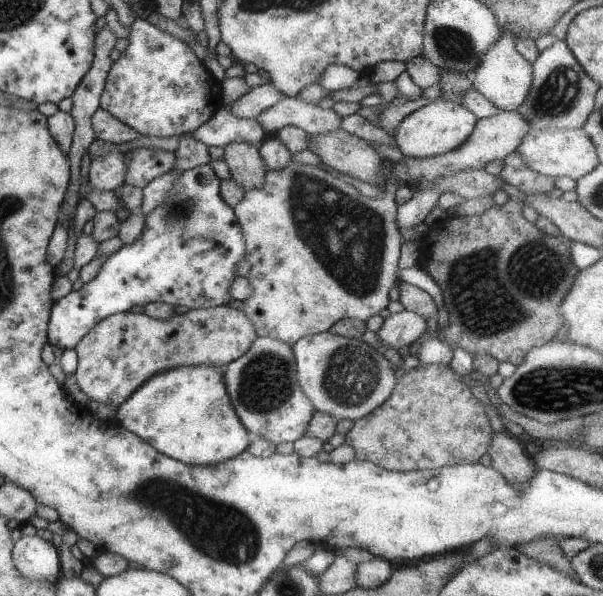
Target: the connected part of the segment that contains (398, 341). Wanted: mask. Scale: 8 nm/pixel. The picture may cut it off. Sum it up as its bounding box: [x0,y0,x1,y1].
[376,309,427,351]

